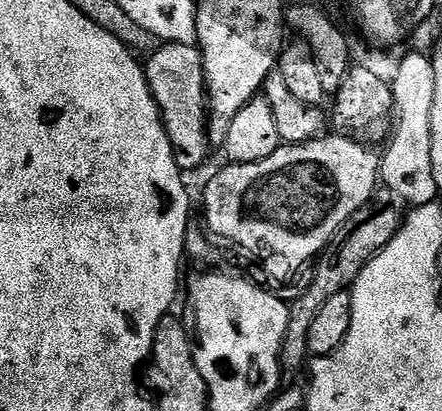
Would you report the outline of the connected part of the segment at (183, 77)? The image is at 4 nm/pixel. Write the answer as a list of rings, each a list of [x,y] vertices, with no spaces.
[[[160,44],[146,58],[145,72],[149,91],[159,108],[159,114],[173,147],[173,159],[177,159],[180,173],[190,175],[207,161],[213,146],[207,134],[207,84],[205,83],[205,63],[198,44]]]

